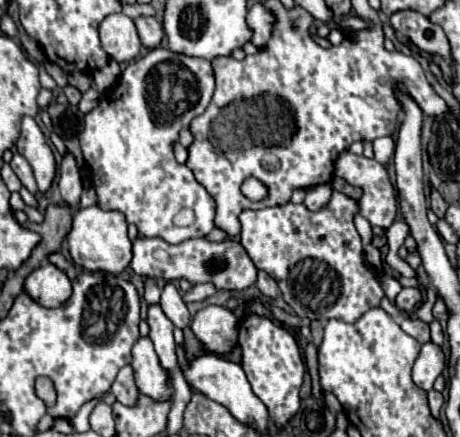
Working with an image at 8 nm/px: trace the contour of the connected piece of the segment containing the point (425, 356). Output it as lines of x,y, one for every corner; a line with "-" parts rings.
432,341
424,343
422,345
422,351
414,363
414,369
412,369
412,379
414,383
424,389
424,391
430,391
436,377
442,373
444,369
444,351
440,345
434,345

